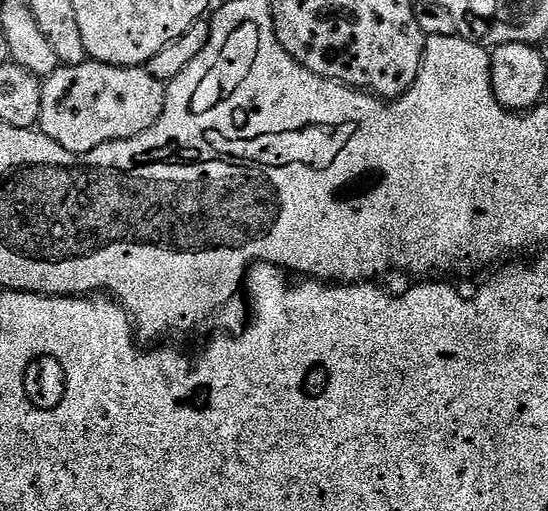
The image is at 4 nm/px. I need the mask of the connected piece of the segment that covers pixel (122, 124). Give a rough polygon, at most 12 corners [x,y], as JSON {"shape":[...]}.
{"shape":[[58,65],[39,129],[86,154],[163,112],[145,66]]}

